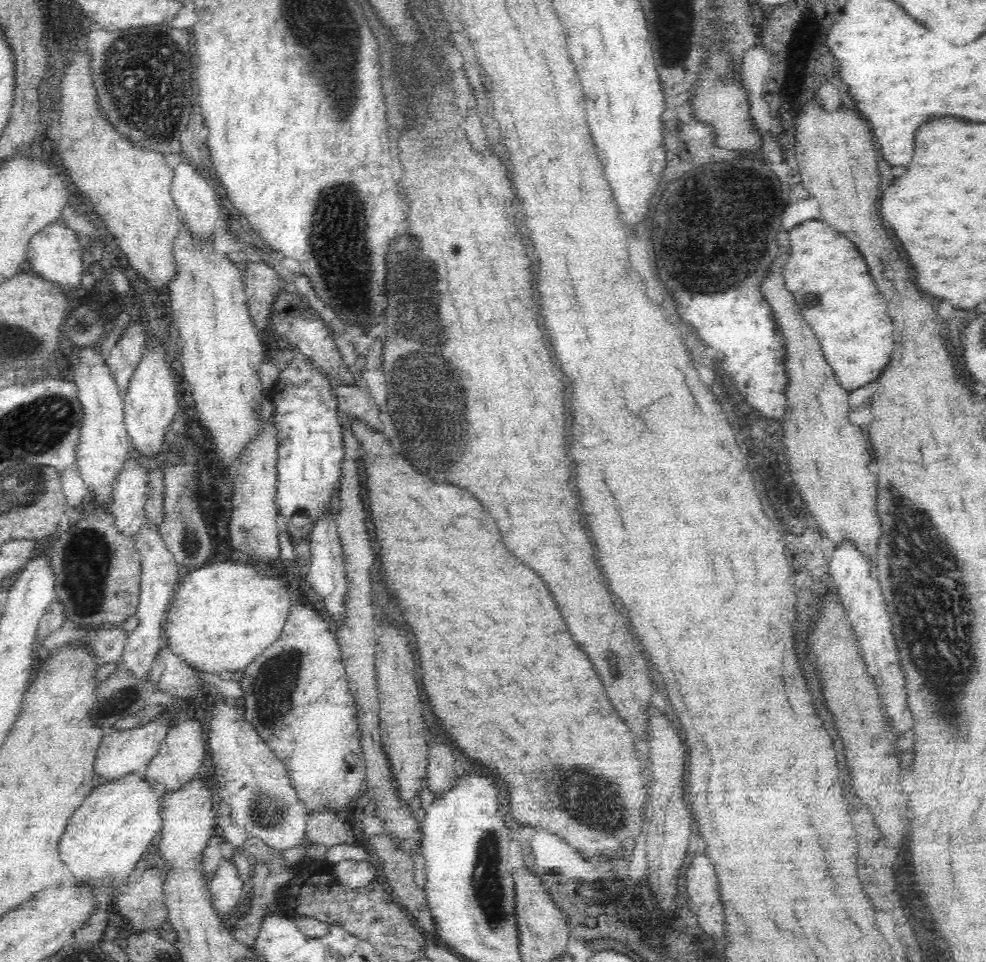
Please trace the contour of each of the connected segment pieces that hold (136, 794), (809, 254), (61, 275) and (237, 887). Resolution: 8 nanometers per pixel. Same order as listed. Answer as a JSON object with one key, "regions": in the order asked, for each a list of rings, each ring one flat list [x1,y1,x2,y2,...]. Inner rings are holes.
{"regions":[[[134,772,126,773,115,779,108,779,83,798,82,804,74,809,67,820,66,830,57,844,60,860,72,872,76,878,76,883,84,881,90,885,100,886,100,882,110,874,114,878,114,884,109,886,113,895,122,890,124,884,128,884,132,879,130,876,137,873,136,864,140,860,140,856,147,850,148,845,162,826,161,818,159,818,159,798,164,791,163,789,162,783,150,783,148,779,144,778,142,772]],[[816,220,796,226,790,232,790,244,792,244,790,260,784,262,782,266,784,284,786,290,796,298,796,304,800,306,800,314,804,316,804,320,810,324,812,332,816,334,823,359,831,368,835,383,842,390,850,393,868,382,874,382,882,374,882,370,886,368,892,356,894,340,892,340,890,318,884,308,886,304,880,298,868,274,868,268,862,256,858,254,857,247,824,221,816,222]],[[62,218,44,226,29,242,27,261,30,271,45,280,56,282,65,289,82,288,82,276,85,268,82,266,82,250,77,233,63,223]],[[222,857,209,880,214,909,222,917,227,918,227,915,236,908,236,905,245,900,244,893,246,888,238,875,234,862]]]}

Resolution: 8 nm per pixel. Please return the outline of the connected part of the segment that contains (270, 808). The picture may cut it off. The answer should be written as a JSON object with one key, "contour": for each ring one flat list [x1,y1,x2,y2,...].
{"contour":[[216,700,210,710,210,716,212,716,208,720,210,757,207,761,213,770,216,770,214,790,220,792,217,799,226,802,231,808,228,821,246,829,250,837,261,839,271,849,287,850,306,841,308,809,306,809,306,803,298,798,285,764,275,756,266,741,258,735,257,729,246,720,241,704,242,700,234,706,230,706,226,700]]}

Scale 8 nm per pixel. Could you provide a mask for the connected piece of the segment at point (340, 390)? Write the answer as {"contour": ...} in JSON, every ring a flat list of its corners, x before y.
{"contour":[[332,333,332,337,334,337,335,344,338,346,339,352,342,354,342,359,344,359,344,363,346,363,347,368,352,372,355,384,354,385,344,385,344,383,339,383,334,388,334,392,336,396,338,397,338,408,340,411,342,422,346,422,348,425,350,423,350,416,354,416,355,420,359,420,360,422,363,422,366,426,369,426,372,429,375,429,376,431,381,431,384,428,384,425,382,424,382,420,380,419,380,412,377,408,377,405,374,404,374,401,371,399,370,389,366,388,363,384,362,380,362,370,358,368,358,366,355,366,355,354,354,349,350,347,350,345,346,345,344,343,344,340,341,340,339,336,335,336,335,334]]}

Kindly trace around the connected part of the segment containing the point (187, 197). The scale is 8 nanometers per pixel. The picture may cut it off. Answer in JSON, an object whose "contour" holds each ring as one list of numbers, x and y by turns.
{"contour":[[184,153,182,157,185,162,178,164,173,170,172,197,174,197,174,202,178,206,180,215,182,215,182,222,191,226,191,230,197,238,201,238,201,240,214,238,217,221,224,216,216,190,212,187,206,172,200,170,197,164,193,163,191,157]]}

